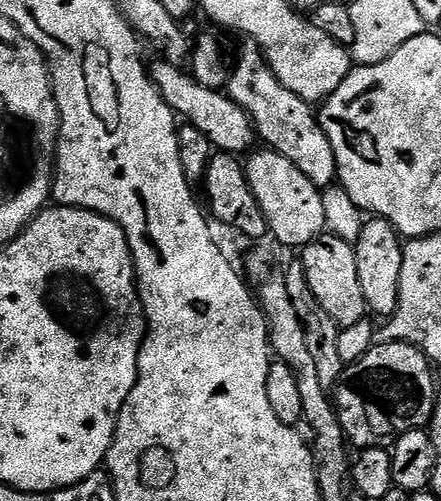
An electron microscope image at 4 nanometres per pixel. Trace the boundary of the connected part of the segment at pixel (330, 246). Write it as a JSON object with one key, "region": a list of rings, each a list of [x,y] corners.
{"region":[[[324,233],[314,243],[302,248],[301,255],[305,277],[309,281],[309,289],[313,289],[313,297],[321,301],[321,309],[325,309],[329,317],[333,317],[339,328],[368,318],[367,302],[365,293],[361,293],[361,277],[357,271],[357,257],[352,244],[341,241],[333,234]]]}

